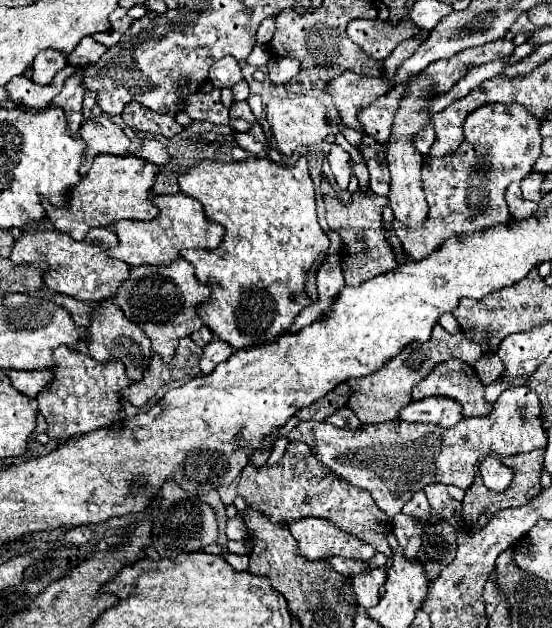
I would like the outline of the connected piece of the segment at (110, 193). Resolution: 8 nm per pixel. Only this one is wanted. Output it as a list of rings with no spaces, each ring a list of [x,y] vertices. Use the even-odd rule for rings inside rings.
[[[96,156],[90,172],[72,188],[68,206],[54,208],[42,198],[42,206],[46,208],[48,220],[54,224],[56,230],[72,236],[74,240],[84,240],[90,228],[106,228],[116,224],[118,220],[154,220],[158,208],[150,202],[150,190],[160,174],[160,166],[150,164],[136,156]]]

